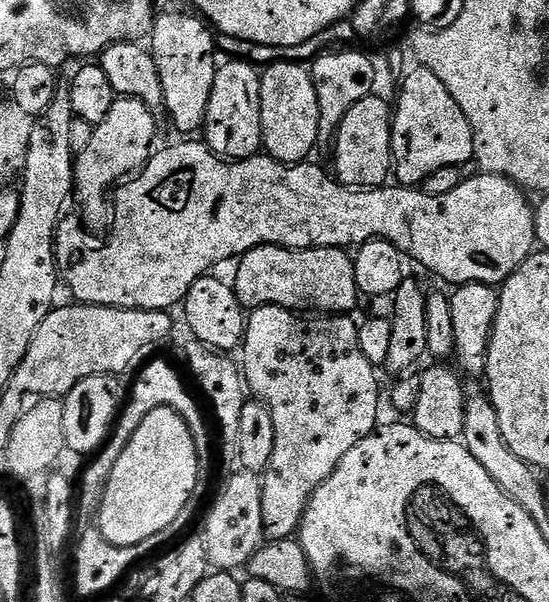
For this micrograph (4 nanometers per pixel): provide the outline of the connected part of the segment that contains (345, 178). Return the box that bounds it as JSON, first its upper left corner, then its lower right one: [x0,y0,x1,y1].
[332,93,394,188]

